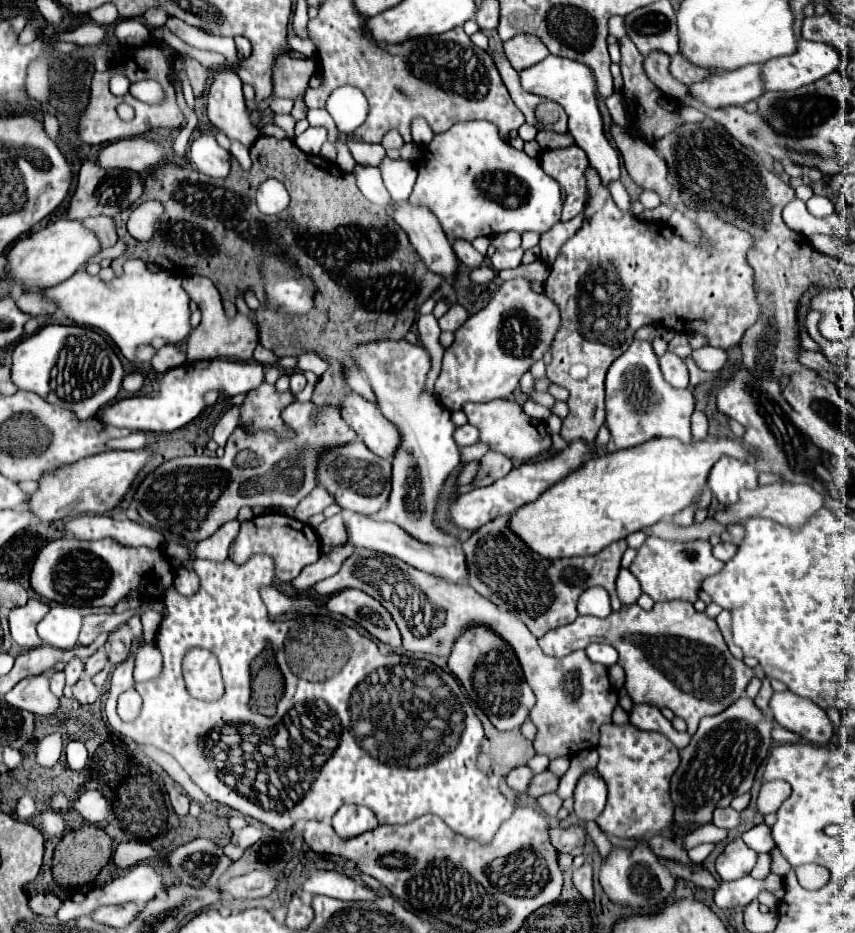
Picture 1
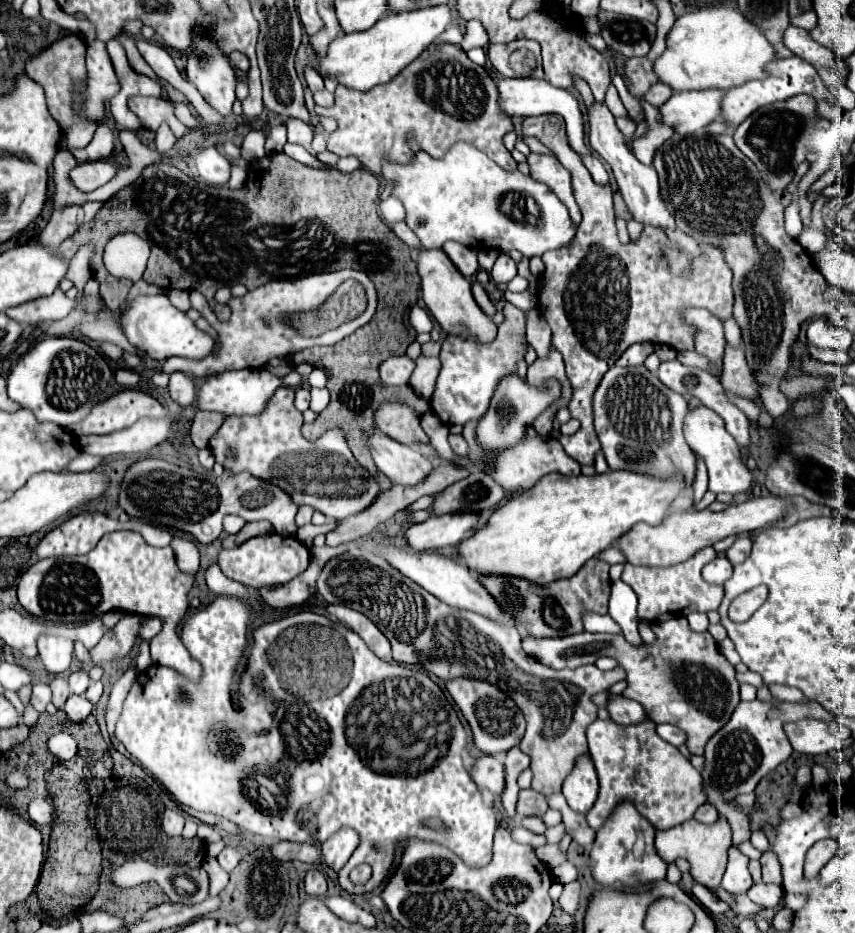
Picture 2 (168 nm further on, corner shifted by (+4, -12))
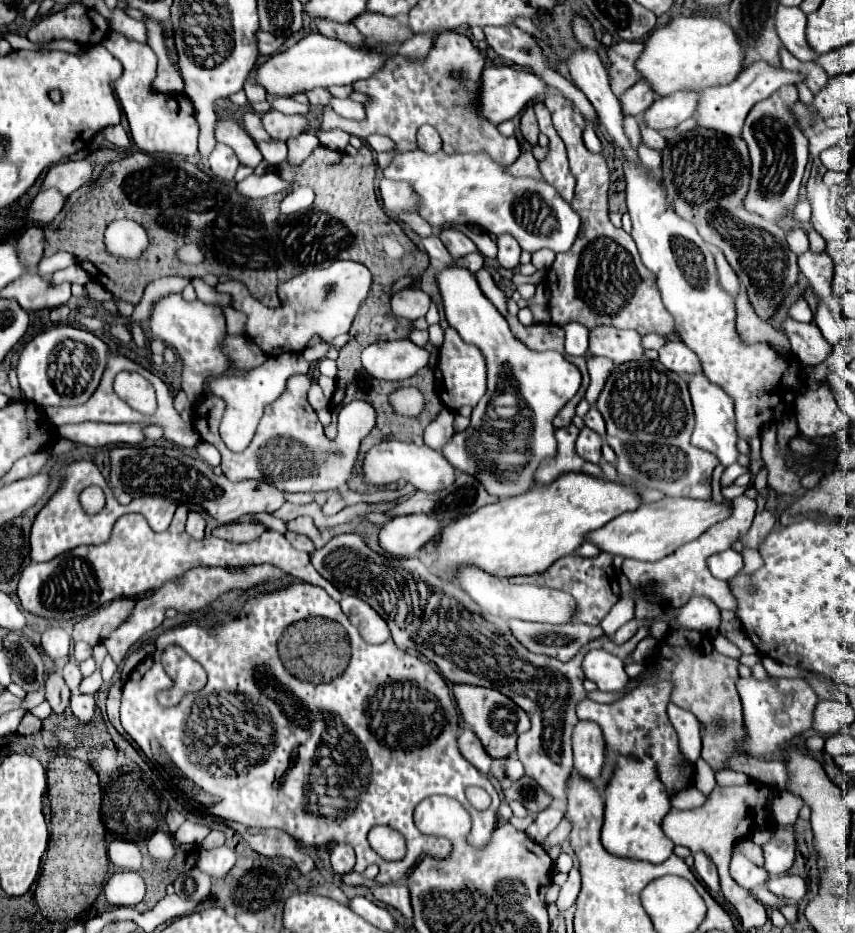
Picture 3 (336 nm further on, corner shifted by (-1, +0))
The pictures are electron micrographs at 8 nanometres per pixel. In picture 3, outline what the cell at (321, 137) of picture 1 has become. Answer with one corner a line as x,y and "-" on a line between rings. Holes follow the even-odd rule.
327,129
327,131
319,133
321,145
325,145
329,149
335,149
335,151
345,151
345,147
349,145
349,137
351,135
341,131
341,129

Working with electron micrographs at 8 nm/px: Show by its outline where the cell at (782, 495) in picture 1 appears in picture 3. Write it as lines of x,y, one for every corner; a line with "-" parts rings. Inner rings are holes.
665,497
655,503
645,503
641,509
635,509
633,513
623,513
621,517
615,517
609,525
597,529
597,533
589,533
589,541
603,545
603,551
641,559
641,561
659,561
679,549
681,545
695,541
701,533
705,533
709,527
713,527
719,521
725,521
731,517
733,505
731,503
715,503
713,499
685,499
685,497

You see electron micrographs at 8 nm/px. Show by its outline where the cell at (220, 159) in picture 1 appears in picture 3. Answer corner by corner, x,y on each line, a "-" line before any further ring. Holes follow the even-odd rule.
217,143
215,149
209,155
209,167
217,177
221,177
225,181
231,181
237,167
239,167
239,159
237,159
237,155
233,153
231,147
227,147
223,143

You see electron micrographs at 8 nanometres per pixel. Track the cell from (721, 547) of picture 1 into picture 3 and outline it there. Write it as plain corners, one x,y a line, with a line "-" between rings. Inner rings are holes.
727,549
727,551
711,555
707,559
707,565
709,565
709,571
713,573
713,577
729,579
729,577
735,577
741,571
743,559
741,559
741,555
737,551

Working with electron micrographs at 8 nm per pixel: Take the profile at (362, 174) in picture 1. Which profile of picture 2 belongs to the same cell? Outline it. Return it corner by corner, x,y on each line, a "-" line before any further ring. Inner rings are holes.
394,223
394,225
392,225
392,231
398,235
398,239
402,239
402,241
412,249
412,253
418,253
418,249
420,249
422,245
420,245
418,237
406,227
406,223

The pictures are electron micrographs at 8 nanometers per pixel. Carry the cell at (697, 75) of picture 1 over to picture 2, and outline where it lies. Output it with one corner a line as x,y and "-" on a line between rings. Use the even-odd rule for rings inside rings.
656,83
656,85
652,85
652,89
648,89
648,93
644,93
644,95
640,97
640,101
644,99
646,103
650,103
650,105
654,105
654,107
660,107
660,105
664,105
664,101
670,99
670,95
672,95
672,89
670,89
668,85

